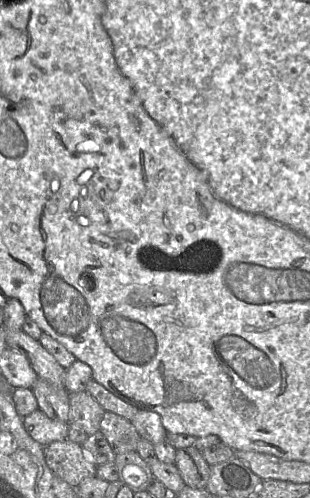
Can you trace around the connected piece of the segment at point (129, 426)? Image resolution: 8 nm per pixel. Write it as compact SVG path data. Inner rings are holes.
M105 411L99 430L116 455L136 451L141 439L130 420L112 412Z

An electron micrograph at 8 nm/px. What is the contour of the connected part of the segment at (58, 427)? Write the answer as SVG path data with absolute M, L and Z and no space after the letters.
M40 409L23 417L22 420L28 435L43 447L67 439L70 423L53 420Z

